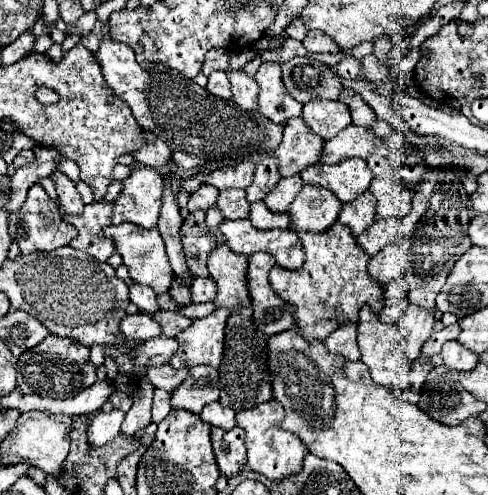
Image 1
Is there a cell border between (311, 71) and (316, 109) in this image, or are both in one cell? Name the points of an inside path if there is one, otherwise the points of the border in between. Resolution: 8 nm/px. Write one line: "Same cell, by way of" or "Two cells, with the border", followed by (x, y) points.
Two cells, with the border (304, 105), (307, 102), (316, 99), (339, 99)

